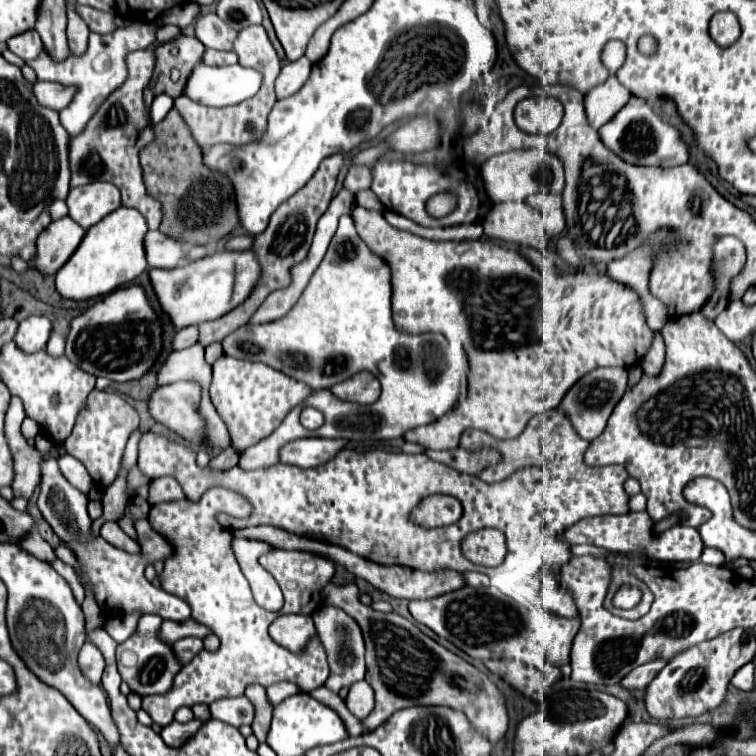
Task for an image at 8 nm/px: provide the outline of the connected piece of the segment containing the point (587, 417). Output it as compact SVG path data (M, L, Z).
M597 368L593 372L589 372L587 376L583 376L563 398L561 402L561 410L565 410L565 414L571 418L575 430L579 432L579 436L583 436L585 440L595 440L595 436L601 434L601 430L605 430L607 418L611 416L615 404L621 400L623 392L627 386L627 370L625 368Z

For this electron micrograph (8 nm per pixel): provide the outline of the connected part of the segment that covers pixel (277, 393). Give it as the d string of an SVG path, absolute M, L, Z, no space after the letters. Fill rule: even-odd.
M223 354L213 362L211 368L211 402L227 424L231 446L237 452L243 452L245 448L267 438L283 422L283 418L313 392L307 384L301 384L299 380L293 380L291 376L285 376L283 372L273 370L261 362L247 362Z

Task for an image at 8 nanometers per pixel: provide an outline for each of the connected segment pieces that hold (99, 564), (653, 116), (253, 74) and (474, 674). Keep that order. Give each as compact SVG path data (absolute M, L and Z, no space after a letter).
M39 432L35 438L35 448L41 452L41 486L39 486L41 492L39 492L37 506L43 514L43 518L53 528L53 532L61 538L61 542L75 552L77 560L81 564L85 584L91 588L101 612L105 616L141 612L141 614L157 614L165 620L177 620L177 622L187 620L191 616L191 608L181 598L177 598L161 588L155 588L143 576L145 564L151 564L155 560L165 560L167 556L171 556L171 552L173 552L171 544L163 536L159 536L149 526L147 520L135 522L137 544L141 548L139 554L129 554L121 548L115 548L101 536L91 534L91 518L87 514L89 498L83 492L79 492L77 488L73 488L67 482L67 478L61 474L61 470L57 466L57 458L51 454L53 440L49 440L49 436L45 436L45 432Z
M631 96L631 100L599 130L599 134L609 150L631 164L671 168L689 160L689 144L683 140L681 132L669 122L661 120L661 116L649 104L645 104L645 100L637 100L635 96Z
M205 66L193 68L185 96L203 106L231 106L257 94L261 88L261 74L253 68L233 66Z
M329 584L325 594L329 604L339 606L357 620L365 638L365 680L375 690L375 708L361 722L365 732L373 732L393 712L409 706L449 706L461 710L467 716L469 724L473 724L473 728L477 728L477 732L481 732L489 742L495 744L505 736L509 724L505 696L483 672L479 672L475 666L449 652L447 648L439 646L403 616L395 612L377 612L371 606L365 606L359 600L359 588L355 584Z

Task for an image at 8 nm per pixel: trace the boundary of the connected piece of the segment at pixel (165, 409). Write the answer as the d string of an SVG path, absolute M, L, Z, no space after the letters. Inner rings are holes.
M177 382L171 386L163 386L151 392L147 400L149 414L183 440L191 442L199 448L201 466L209 462L209 448L203 446L203 420L197 416L199 404L199 388L195 384Z

